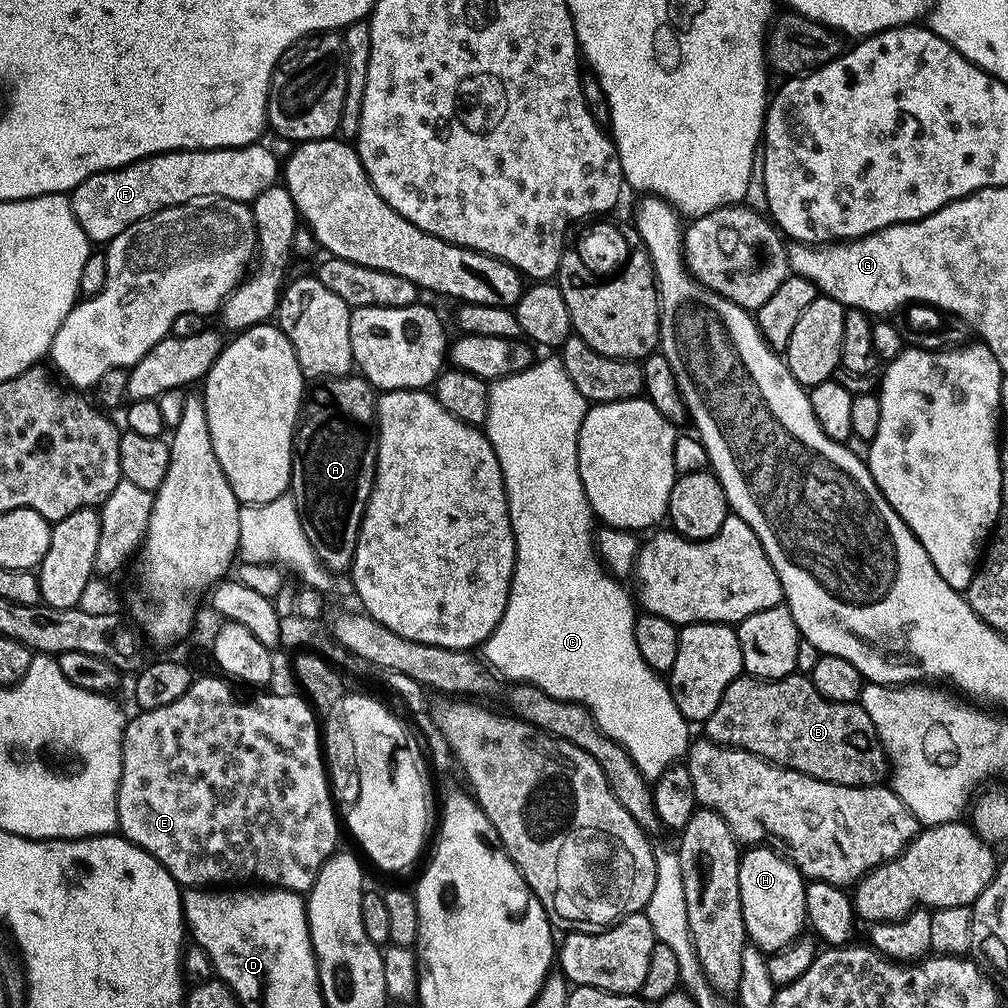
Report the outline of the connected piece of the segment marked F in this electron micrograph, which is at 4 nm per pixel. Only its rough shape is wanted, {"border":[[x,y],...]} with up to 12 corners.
{"border":[[264,142],[179,148],[86,178],[74,218],[104,246],[163,208],[251,202],[277,183]]}

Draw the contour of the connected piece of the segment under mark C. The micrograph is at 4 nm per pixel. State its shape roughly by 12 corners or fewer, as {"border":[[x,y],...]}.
{"border":[[501,376],[516,572],[489,668],[583,704],[649,782],[689,721],[578,474],[586,401]]}

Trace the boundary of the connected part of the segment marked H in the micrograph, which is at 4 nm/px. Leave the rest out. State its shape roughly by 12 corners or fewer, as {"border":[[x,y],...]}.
{"border":[[768,846],[738,870],[744,931],[765,954],[806,928],[805,877]]}

